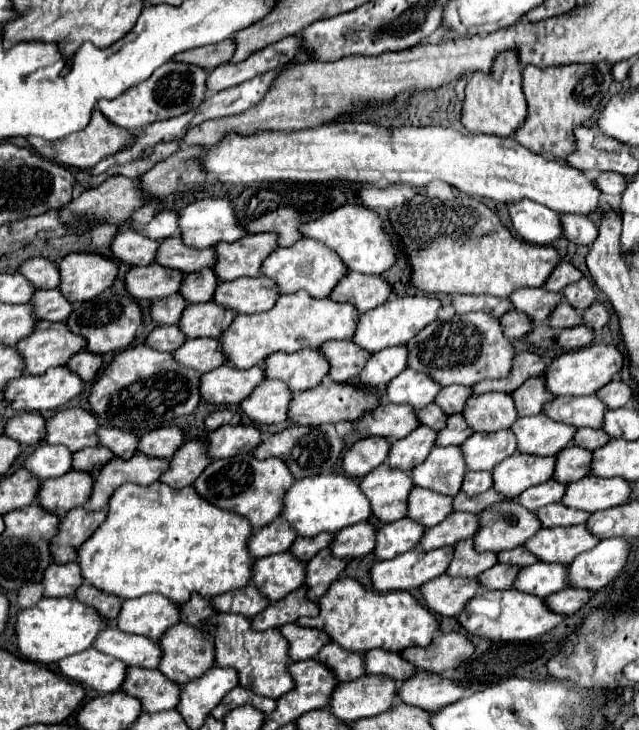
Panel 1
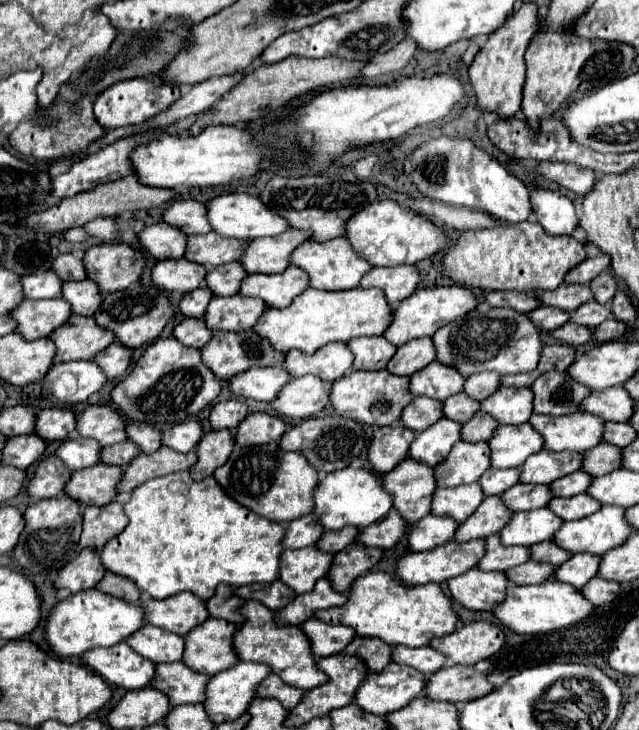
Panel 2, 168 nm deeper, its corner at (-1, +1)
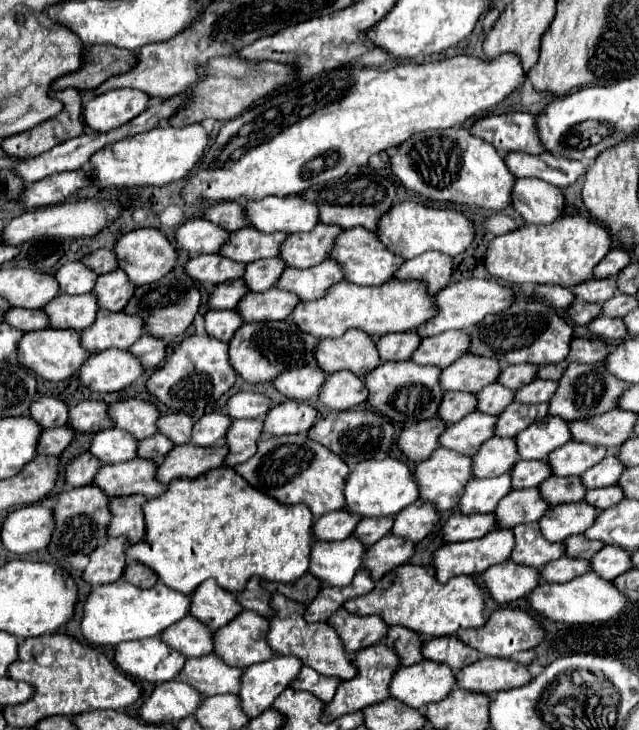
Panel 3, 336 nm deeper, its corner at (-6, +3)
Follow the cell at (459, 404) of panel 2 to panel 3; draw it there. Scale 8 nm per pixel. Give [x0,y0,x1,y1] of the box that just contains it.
[478,382,514,414]

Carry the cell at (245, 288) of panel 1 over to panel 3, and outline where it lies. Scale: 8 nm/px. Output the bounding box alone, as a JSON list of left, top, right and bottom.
[276,258,344,302]

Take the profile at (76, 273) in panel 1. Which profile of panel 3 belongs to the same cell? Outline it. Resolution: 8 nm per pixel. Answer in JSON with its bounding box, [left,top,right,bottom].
[114,228,178,286]

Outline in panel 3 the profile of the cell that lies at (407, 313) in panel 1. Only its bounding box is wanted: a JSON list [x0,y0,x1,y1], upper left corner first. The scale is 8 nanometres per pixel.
[416,278,516,338]

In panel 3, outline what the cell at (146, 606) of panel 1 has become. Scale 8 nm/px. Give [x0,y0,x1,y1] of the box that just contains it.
[190,582,244,630]

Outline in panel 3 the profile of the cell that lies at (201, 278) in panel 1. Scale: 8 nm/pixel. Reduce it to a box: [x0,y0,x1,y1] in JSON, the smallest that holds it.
[244,258,286,292]

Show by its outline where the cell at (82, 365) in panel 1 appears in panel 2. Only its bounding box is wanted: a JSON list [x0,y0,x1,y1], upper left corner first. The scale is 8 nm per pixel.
[95,344,131,378]

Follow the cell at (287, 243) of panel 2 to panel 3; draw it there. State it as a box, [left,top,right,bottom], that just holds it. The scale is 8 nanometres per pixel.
[280,224,342,268]

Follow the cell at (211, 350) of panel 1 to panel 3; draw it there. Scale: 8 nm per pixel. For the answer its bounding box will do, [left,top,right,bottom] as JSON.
[230,320,318,382]

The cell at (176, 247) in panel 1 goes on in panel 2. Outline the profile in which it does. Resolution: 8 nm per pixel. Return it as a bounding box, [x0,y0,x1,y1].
[183,232,247,270]

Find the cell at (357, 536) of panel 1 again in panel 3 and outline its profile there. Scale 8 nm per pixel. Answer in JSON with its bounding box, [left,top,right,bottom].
[392,502,440,542]

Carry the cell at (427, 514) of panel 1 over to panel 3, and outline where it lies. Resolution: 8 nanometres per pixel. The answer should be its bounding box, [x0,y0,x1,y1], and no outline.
[458,474,512,514]

